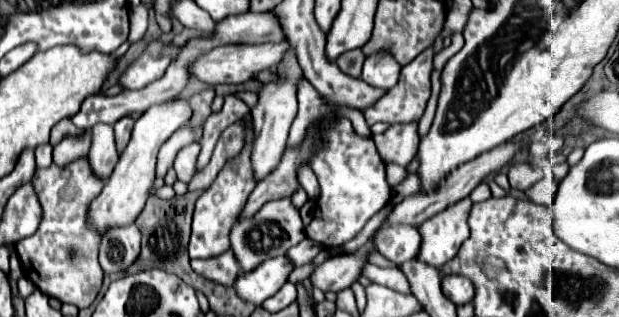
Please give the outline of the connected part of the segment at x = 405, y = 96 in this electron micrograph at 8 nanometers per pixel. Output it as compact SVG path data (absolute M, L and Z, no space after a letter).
M431 45L415 57L411 61L411 65L405 65L403 67L403 73L399 77L399 85L395 85L395 89L389 89L381 99L377 99L371 107L367 107L363 111L369 127L375 125L377 121L385 121L385 123L407 123L407 121L421 119L421 115L425 111L425 105L427 105L427 101L431 97L431 71L433 71L434 55L433 45Z

